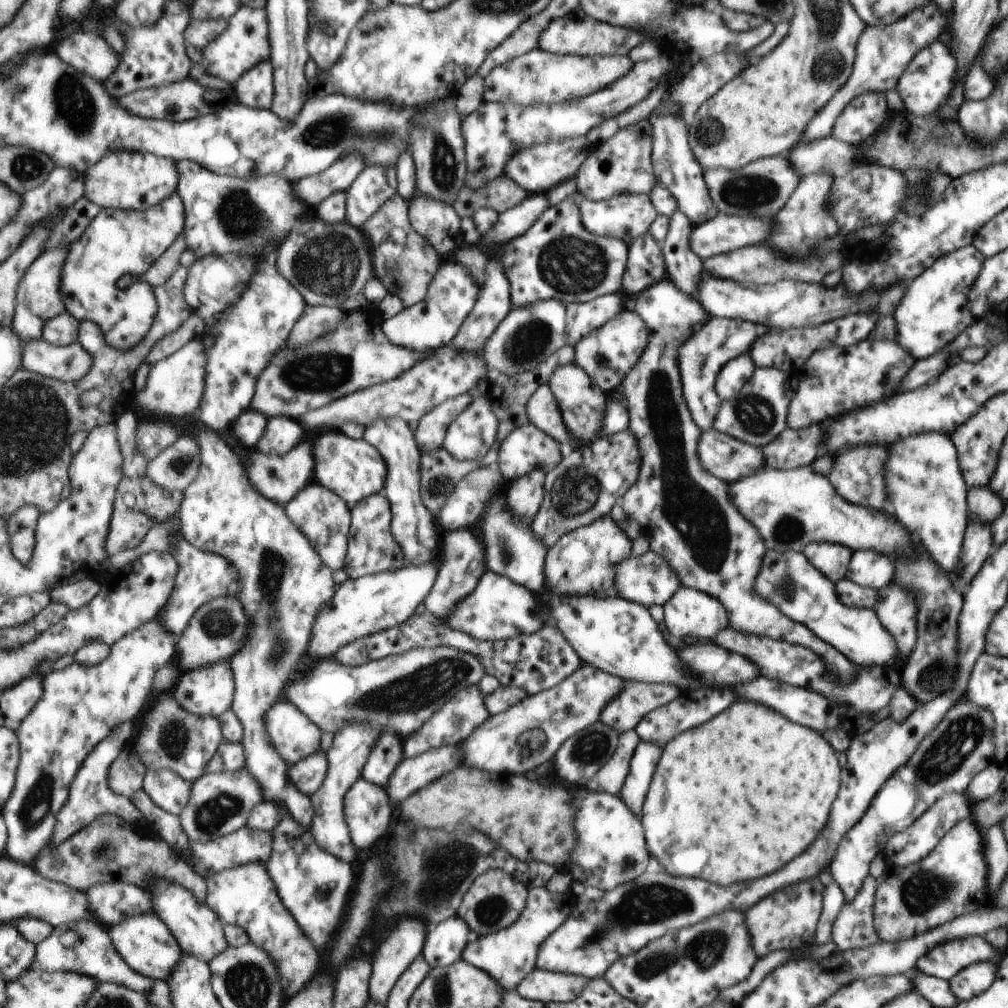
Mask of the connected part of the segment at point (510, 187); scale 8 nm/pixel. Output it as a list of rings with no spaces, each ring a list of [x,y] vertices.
[[[501,174],[480,189],[461,186],[457,200],[452,206],[459,218],[472,217],[473,213],[480,208],[488,208],[500,214],[523,201],[528,195],[526,190],[516,182]]]

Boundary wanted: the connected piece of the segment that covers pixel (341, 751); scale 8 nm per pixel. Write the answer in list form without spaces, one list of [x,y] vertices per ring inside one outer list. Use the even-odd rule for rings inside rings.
[[[350,723],[335,734],[333,746],[327,751],[329,768],[326,779],[323,786],[310,796],[315,809],[312,826],[309,828],[313,838],[323,850],[349,864],[357,860],[357,848],[353,844],[352,832],[344,813],[344,798],[360,778],[365,761],[368,760],[368,754],[373,744],[379,740],[381,731],[390,730],[384,727],[371,727],[364,723]]]

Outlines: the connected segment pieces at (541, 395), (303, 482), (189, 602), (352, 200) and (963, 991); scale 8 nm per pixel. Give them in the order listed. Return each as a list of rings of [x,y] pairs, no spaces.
[[[547,383],[537,387],[526,402],[525,408],[528,422],[557,441],[562,456],[581,448],[580,441],[569,436],[562,421],[561,411]]]
[[[307,436],[301,444],[285,456],[253,452],[249,458],[245,458],[244,469],[247,471],[250,482],[265,498],[287,507],[303,488],[315,480],[316,460],[312,449],[313,443],[313,440],[309,440]]]
[[[182,532],[172,533],[172,550],[169,552],[173,553],[180,563],[180,572],[176,580],[176,588],[168,604],[162,610],[160,618],[163,619],[164,626],[179,638],[189,626],[194,612],[211,598],[239,593],[238,572],[224,556],[193,546],[182,535]]]
[[[365,167],[346,192],[348,216],[346,220],[358,229],[372,214],[396,193],[396,174],[393,167]]]
[[[993,961],[973,963],[951,977],[947,982],[951,994],[958,1001],[968,1001],[977,997],[992,985],[997,968]]]

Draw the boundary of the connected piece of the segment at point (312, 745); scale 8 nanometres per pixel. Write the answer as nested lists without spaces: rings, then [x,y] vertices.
[[[283,699],[273,706],[266,725],[272,743],[291,765],[322,750],[321,727],[289,700]]]

